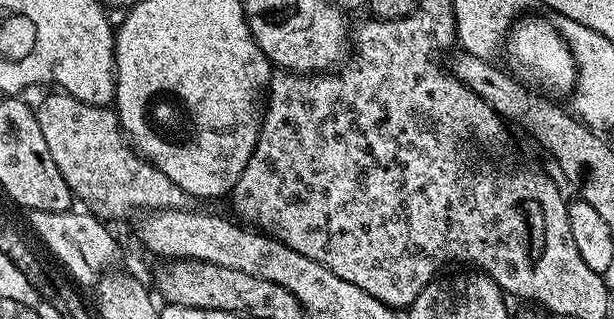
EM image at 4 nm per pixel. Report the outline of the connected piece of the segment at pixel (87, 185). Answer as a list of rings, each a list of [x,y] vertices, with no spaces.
[[[52,91],[52,96],[44,98],[37,104],[37,115],[41,134],[45,134],[45,142],[49,142],[49,154],[53,154],[53,162],[57,162],[57,170],[71,187],[72,193],[83,200],[96,200],[99,204],[116,204],[119,208],[143,208],[142,210],[158,210],[160,208],[187,208],[189,197],[180,190],[165,174],[157,170],[155,164],[143,159],[131,146],[131,141],[123,135],[119,127],[119,116],[107,106],[86,104],[77,98],[68,96],[66,92]]]

